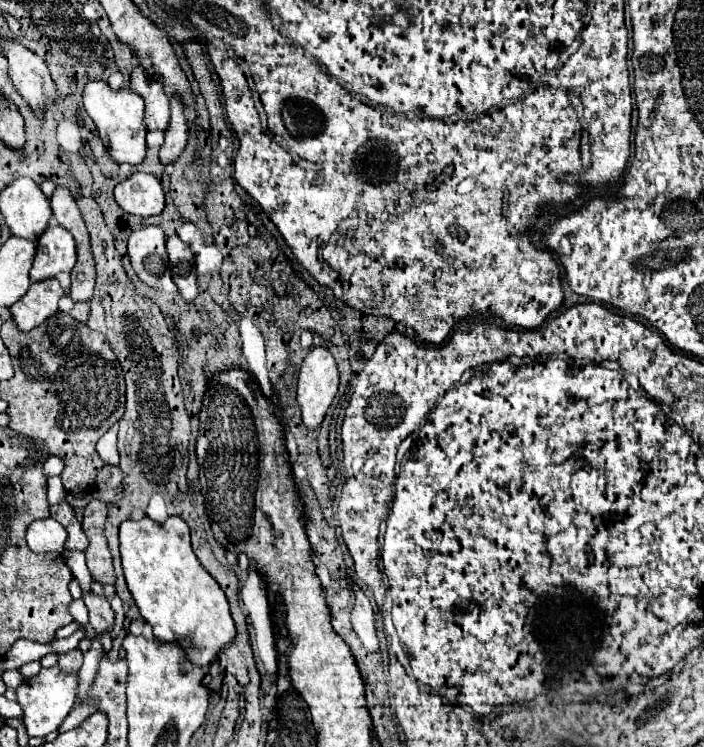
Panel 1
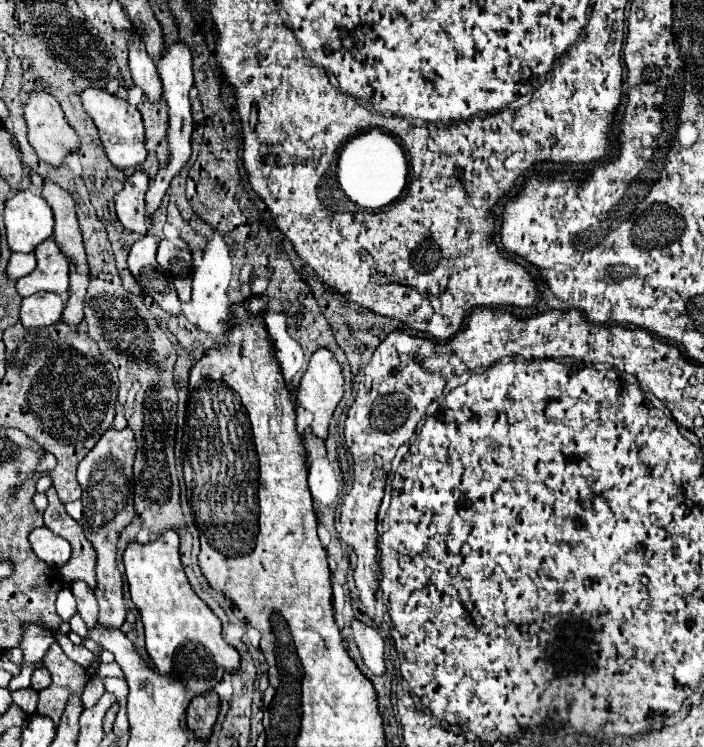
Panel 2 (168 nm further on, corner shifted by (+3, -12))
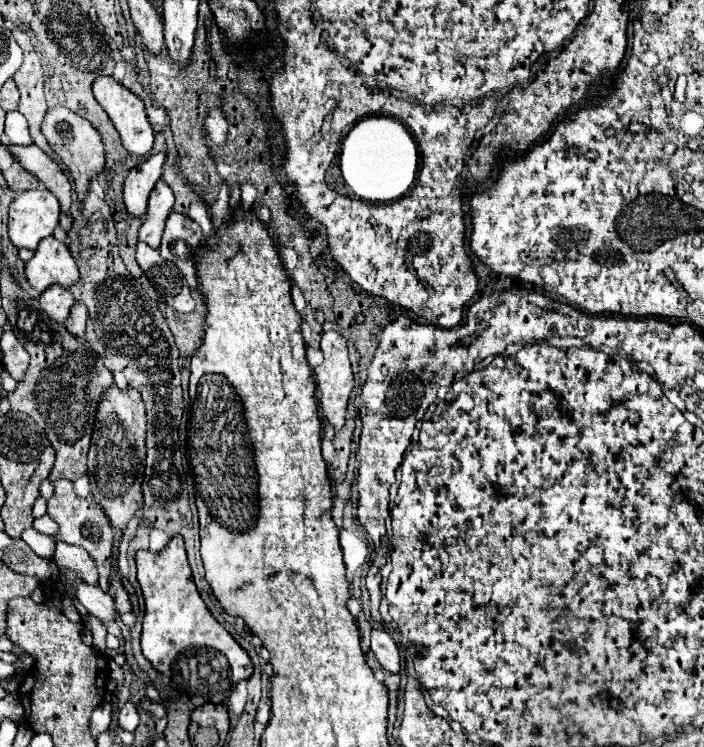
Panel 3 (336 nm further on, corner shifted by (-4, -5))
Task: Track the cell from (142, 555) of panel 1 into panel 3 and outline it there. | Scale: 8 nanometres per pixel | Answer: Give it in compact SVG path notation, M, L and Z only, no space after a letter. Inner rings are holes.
M174 535L160 553L138 551L136 565L146 601L142 627L144 657L170 679L170 685L180 695L188 695L196 707L204 703L226 703L236 683L252 675L252 659L212 617L196 591L182 537Z

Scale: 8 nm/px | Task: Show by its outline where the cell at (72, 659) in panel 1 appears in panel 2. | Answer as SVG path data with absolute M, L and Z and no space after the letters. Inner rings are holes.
M51 644L43 656L43 666L51 674L51 684L45 690L39 690L37 714L49 716L55 726L59 726L61 714L67 706L67 698L77 694L81 696L87 684L87 670L65 656L59 644Z

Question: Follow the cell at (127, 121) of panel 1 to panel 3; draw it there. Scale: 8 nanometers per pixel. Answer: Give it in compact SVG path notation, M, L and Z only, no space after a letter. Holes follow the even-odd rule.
M98 77L94 81L94 97L96 101L102 105L102 109L108 113L110 121L114 123L116 131L120 133L122 145L128 153L132 155L146 155L152 149L154 143L154 131L148 123L146 111L144 111L144 103L140 97L136 97L134 93L130 93L122 83L118 83L114 77Z

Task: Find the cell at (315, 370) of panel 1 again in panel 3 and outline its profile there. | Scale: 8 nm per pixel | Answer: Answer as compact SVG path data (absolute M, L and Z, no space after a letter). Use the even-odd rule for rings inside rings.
M326 333L320 343L320 351L324 353L322 365L314 369L316 373L316 389L318 389L318 403L322 417L336 429L340 431L344 425L344 415L346 415L346 403L350 397L350 391L354 387L354 377L352 377L352 367L348 361L348 349L346 349L346 339L340 333Z

